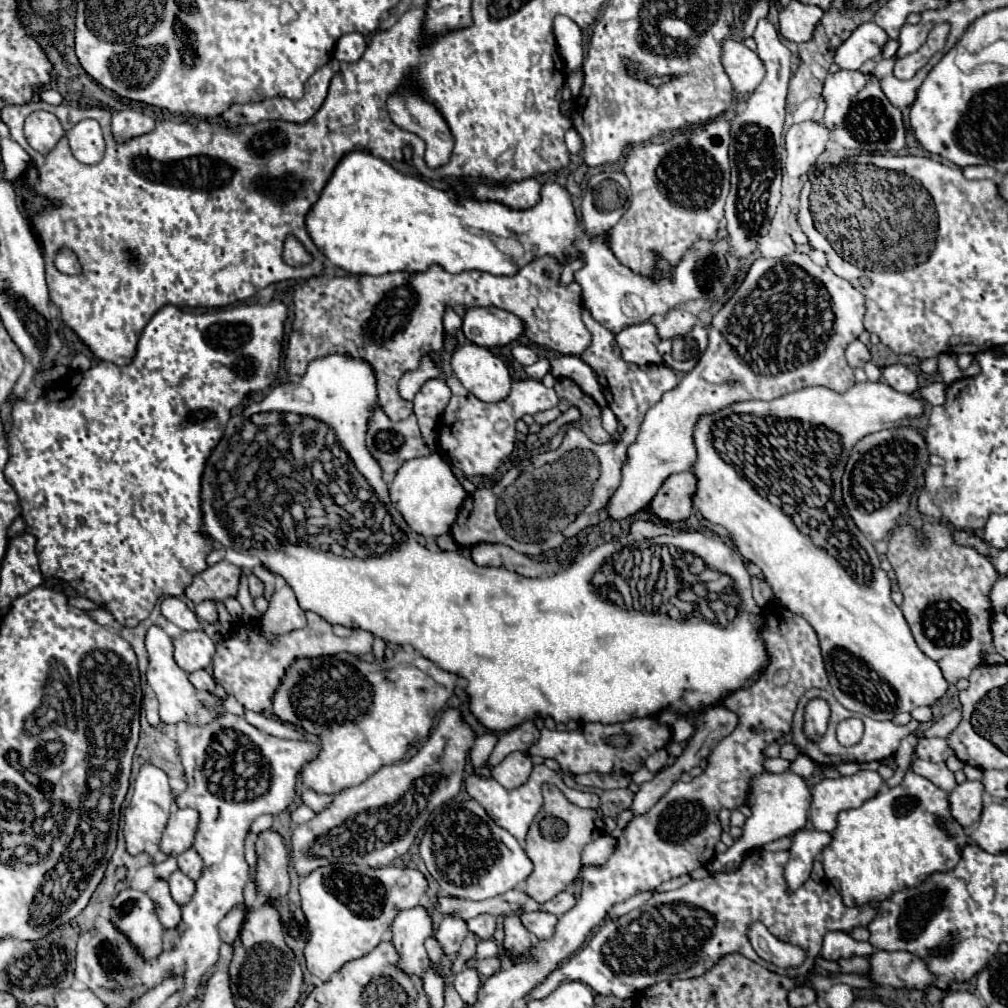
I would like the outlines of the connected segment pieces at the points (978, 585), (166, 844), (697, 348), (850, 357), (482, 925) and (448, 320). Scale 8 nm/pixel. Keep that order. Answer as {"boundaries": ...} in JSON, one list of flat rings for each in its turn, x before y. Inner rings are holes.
{"boundaries":[[[925,522,923,532,929,540,927,548,917,540,913,526,909,526,909,524,897,526,889,540,887,558,895,570,899,588,905,596,901,610,905,614,905,620,913,632,917,646,921,648,923,654,927,654,931,660,935,660,939,664,945,680,955,684,959,678,969,678,971,670,981,664,981,656,979,656,981,652,993,650,991,632,989,632,989,622,991,622,989,590,999,576,997,576,993,564,985,556,977,554,973,548,957,546,953,542,951,530,947,526]],[[193,808,175,810,169,816,169,822,167,822,165,830,163,830,159,848,167,856,177,856,183,850,191,848,193,836,195,836,195,830,197,830,197,822,199,822,199,814]],[[697,324,687,336,671,340,671,350,669,340,659,342,659,354,663,356,663,362,679,372,689,372,691,368,695,368,705,348,707,348,707,330,701,324]],[[853,340,847,350,845,350,845,358,849,362,851,368,857,368,857,366,865,366,865,362,869,362,869,348,859,342,859,340]],[[483,914,483,916,475,916,467,922,469,930,479,936,481,940,491,940,493,932,495,932,495,918,491,914]],[[447,308,445,318,443,318,443,324,445,324,445,334,451,334,453,336,459,330,459,326,461,326,461,316,455,310]]]}

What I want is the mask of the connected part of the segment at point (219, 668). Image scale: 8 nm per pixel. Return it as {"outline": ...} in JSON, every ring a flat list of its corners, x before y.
{"outline":[[307,612,305,630,287,632,283,636,275,636,273,640,263,636,263,630,259,628,259,624,237,622,233,628,233,634,229,634,227,640,217,642,217,654,213,658,213,676,225,688,225,692,235,696,237,702,243,704,247,710,263,712,269,706,273,692,277,690,285,674,285,668,295,658,301,658,301,656,315,658,315,656,327,656,327,654,339,654,339,652,351,652,361,656,365,652,371,652,373,640,375,636,361,628,355,628,353,634,347,638,339,638,333,634,333,626,315,612]]}

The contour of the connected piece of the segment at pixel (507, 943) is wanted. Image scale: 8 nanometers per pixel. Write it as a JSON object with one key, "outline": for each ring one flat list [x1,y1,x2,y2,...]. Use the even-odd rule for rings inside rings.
{"outline":[[507,916,503,922,505,928,505,940,503,946,513,954,519,956,523,952,527,952,531,948,531,934,525,930,525,926,521,924,519,916]]}

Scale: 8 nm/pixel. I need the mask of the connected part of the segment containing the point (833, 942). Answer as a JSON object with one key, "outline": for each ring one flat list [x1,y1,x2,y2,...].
{"outline":[[827,932,821,956,827,960,839,960,849,956,869,956,873,952,875,948,871,948,869,942,853,940,847,932]]}

